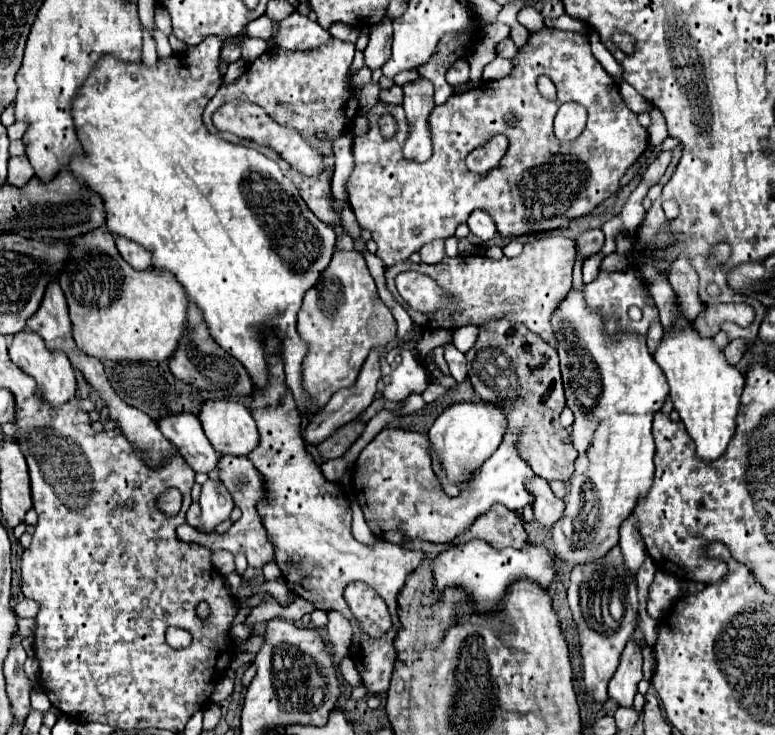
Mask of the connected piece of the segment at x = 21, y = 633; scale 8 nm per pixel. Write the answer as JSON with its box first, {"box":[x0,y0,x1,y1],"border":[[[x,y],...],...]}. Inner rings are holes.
{"box":[18,618,36,640],"border":[[[23,618],[18,620],[18,640],[22,640],[34,634],[36,626],[35,618]]]}

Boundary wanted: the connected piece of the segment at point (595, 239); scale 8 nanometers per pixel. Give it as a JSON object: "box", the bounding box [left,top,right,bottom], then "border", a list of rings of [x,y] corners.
{"box":[576,230,604,258],"border":[[[590,230],[590,232],[584,232],[576,238],[576,252],[582,258],[590,258],[590,256],[598,254],[602,246],[604,246],[602,230]]]}

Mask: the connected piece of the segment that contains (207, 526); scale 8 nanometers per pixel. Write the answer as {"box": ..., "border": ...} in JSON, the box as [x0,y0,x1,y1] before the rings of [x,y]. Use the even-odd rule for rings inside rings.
{"box":[200,480,234,534],"border":[[[206,480],[202,484],[200,494],[200,506],[202,506],[202,522],[204,530],[210,534],[214,532],[214,526],[226,520],[234,508],[232,496],[226,490],[226,486],[220,480]]]}

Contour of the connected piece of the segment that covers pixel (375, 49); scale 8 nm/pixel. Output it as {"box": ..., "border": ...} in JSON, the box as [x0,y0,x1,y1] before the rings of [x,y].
{"box":[364,18,392,70],"border":[[[384,18],[380,24],[372,26],[370,42],[364,50],[366,66],[370,70],[382,68],[390,56],[392,56],[392,20]]]}

